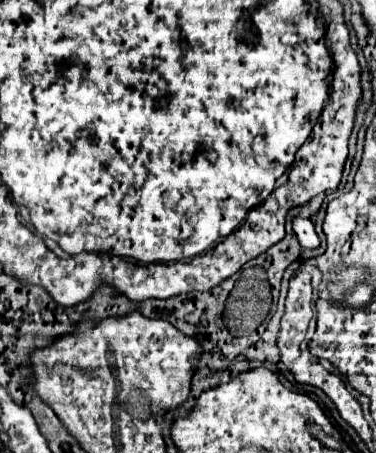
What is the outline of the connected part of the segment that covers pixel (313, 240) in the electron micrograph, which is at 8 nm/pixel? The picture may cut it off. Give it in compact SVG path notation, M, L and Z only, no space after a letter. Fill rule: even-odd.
M296 217L294 219L294 233L296 233L296 237L304 249L316 249L320 245L320 239L318 239L310 219Z

